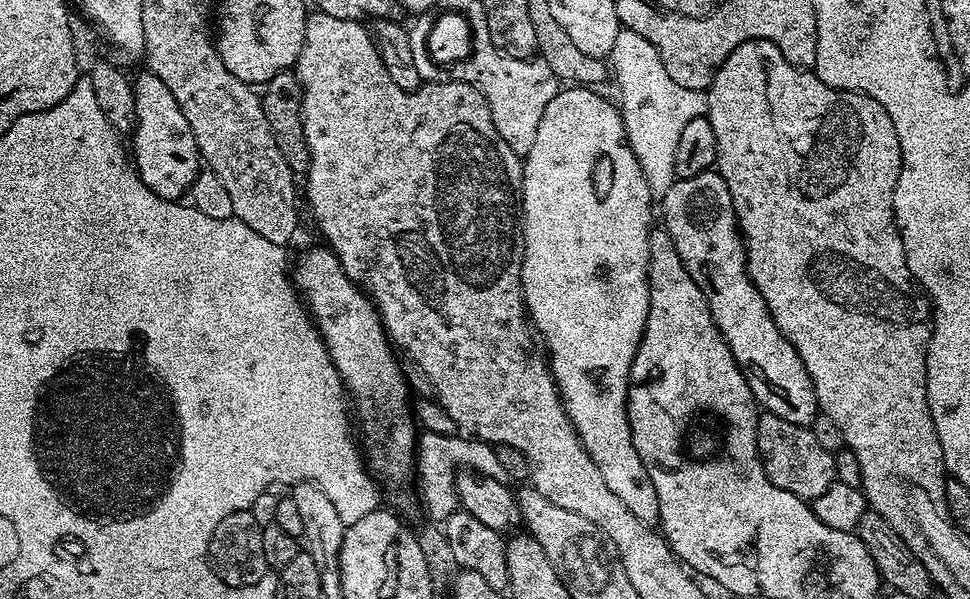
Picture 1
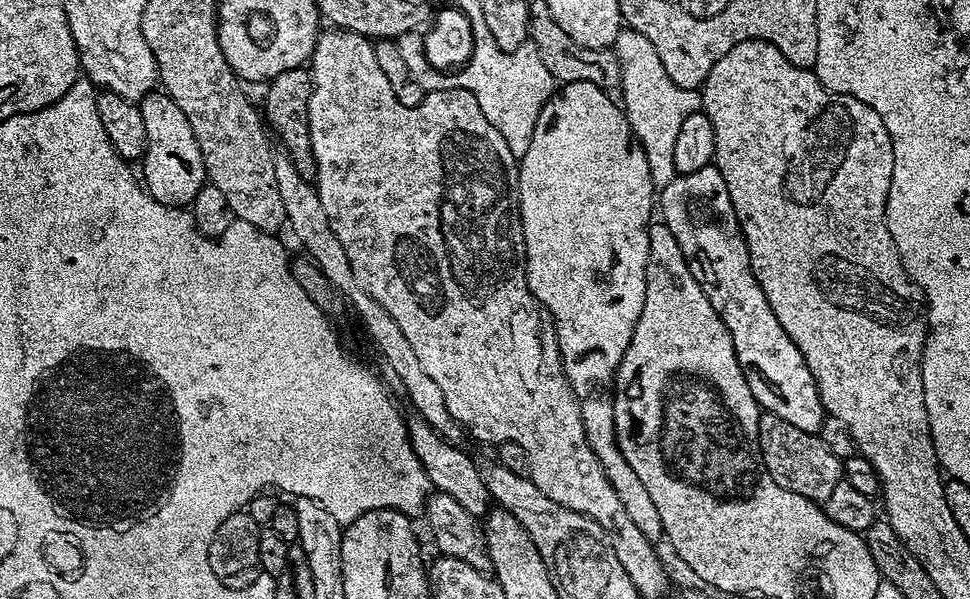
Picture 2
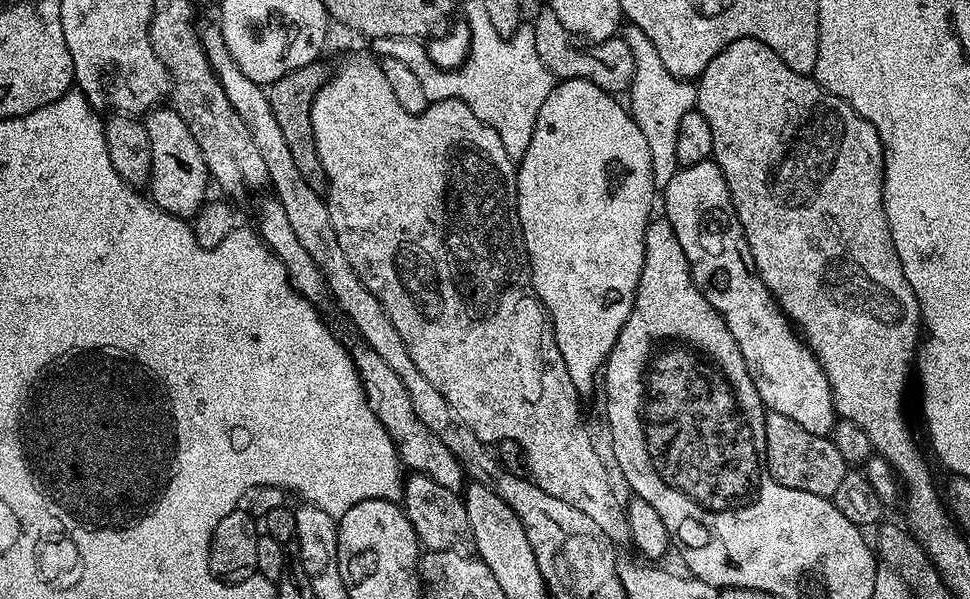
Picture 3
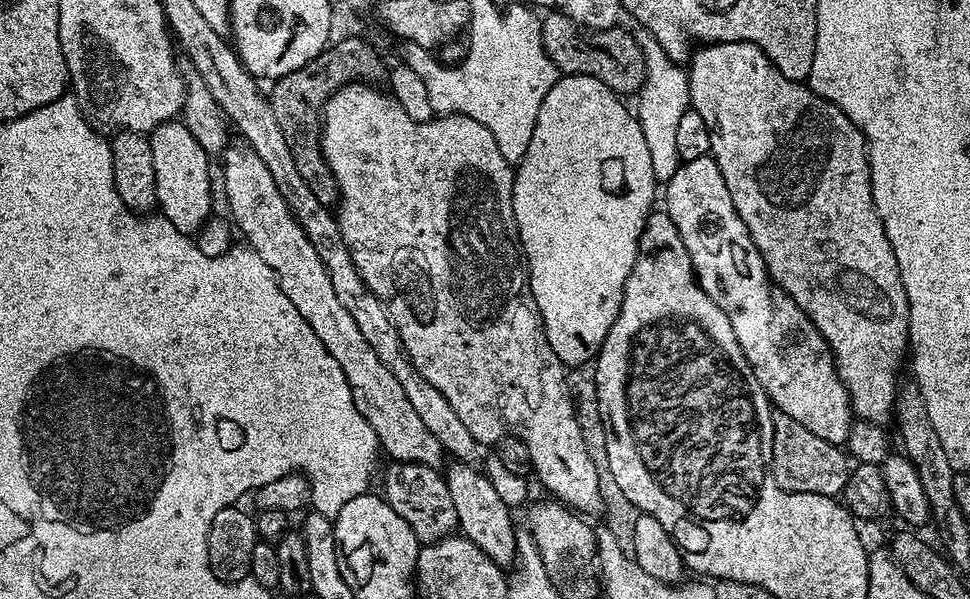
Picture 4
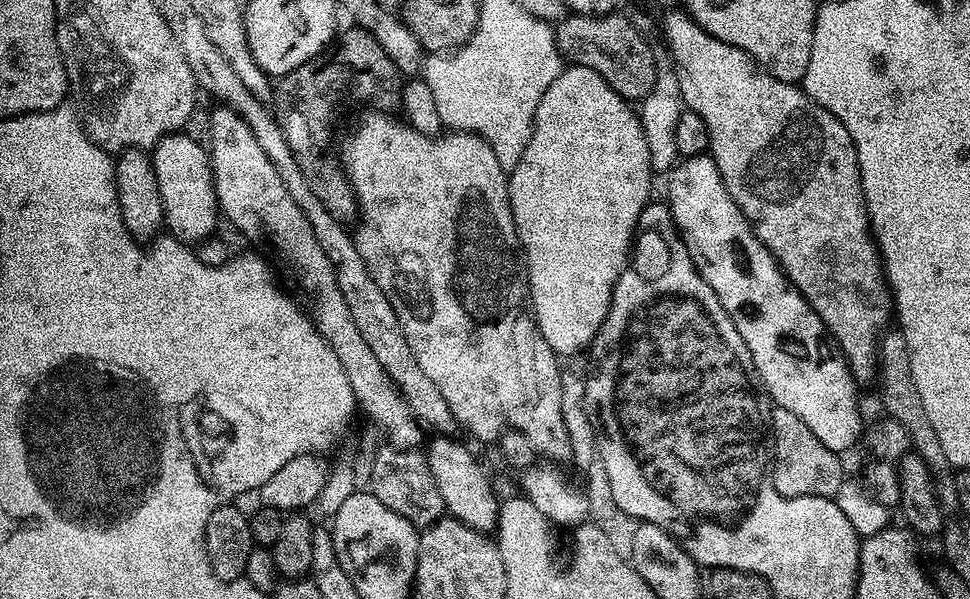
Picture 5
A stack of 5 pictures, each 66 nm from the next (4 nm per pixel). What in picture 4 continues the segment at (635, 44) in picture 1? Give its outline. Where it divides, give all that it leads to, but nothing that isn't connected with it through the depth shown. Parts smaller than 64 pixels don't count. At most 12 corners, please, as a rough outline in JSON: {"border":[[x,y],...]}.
{"border":[[645,28],[634,35],[646,74],[634,104],[654,178],[680,169],[678,121],[688,74]]}

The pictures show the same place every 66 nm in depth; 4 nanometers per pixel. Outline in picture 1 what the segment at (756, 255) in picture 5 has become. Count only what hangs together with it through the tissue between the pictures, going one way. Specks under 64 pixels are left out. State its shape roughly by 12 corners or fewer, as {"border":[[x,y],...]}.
{"border":[[715,170],[666,190],[662,226],[757,405],[811,425],[798,350],[748,277]]}

